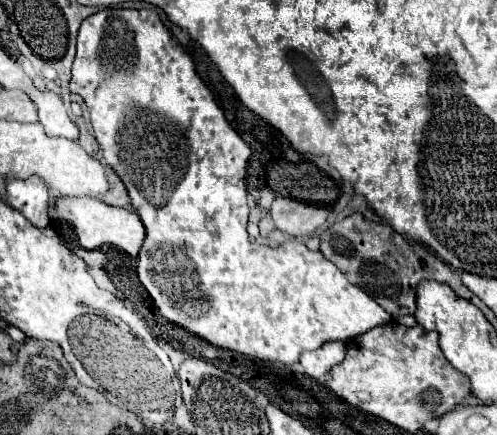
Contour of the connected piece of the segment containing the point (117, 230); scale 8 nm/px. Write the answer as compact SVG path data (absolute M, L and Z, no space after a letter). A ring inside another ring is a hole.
M53 197L51 207L49 207L51 219L63 219L73 225L77 231L79 245L83 249L97 249L101 245L115 245L129 253L131 257L137 257L141 251L141 245L145 241L145 225L139 219L135 211L123 209L123 207L113 207L107 205L99 199L65 199L65 197Z

